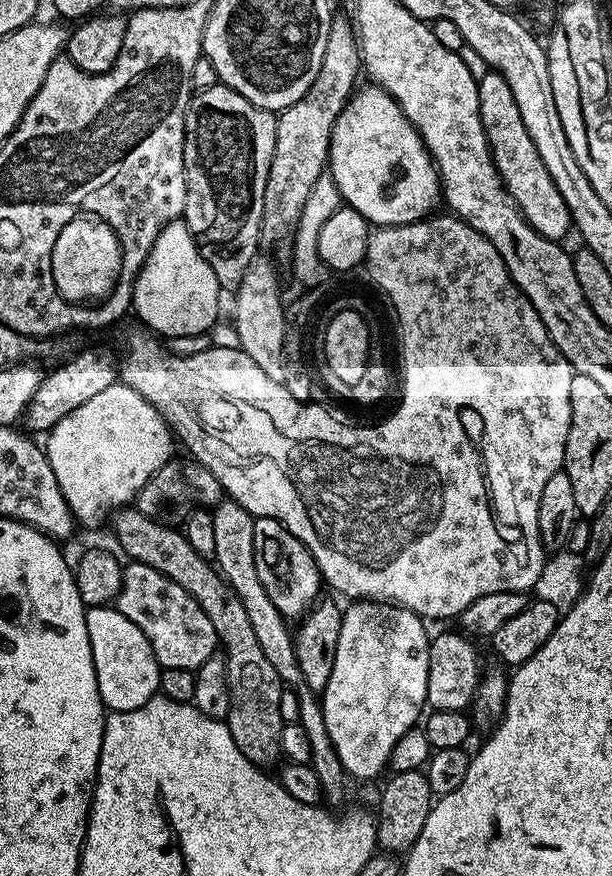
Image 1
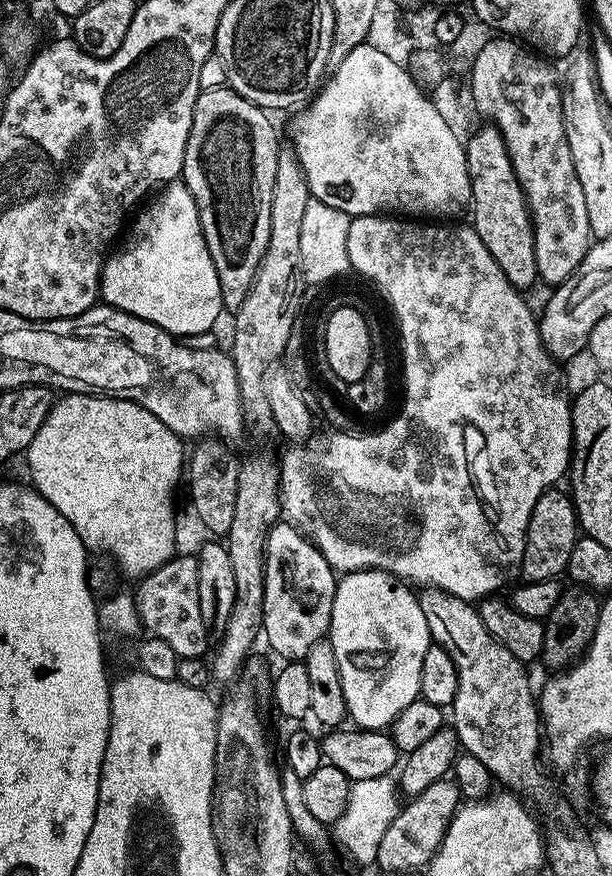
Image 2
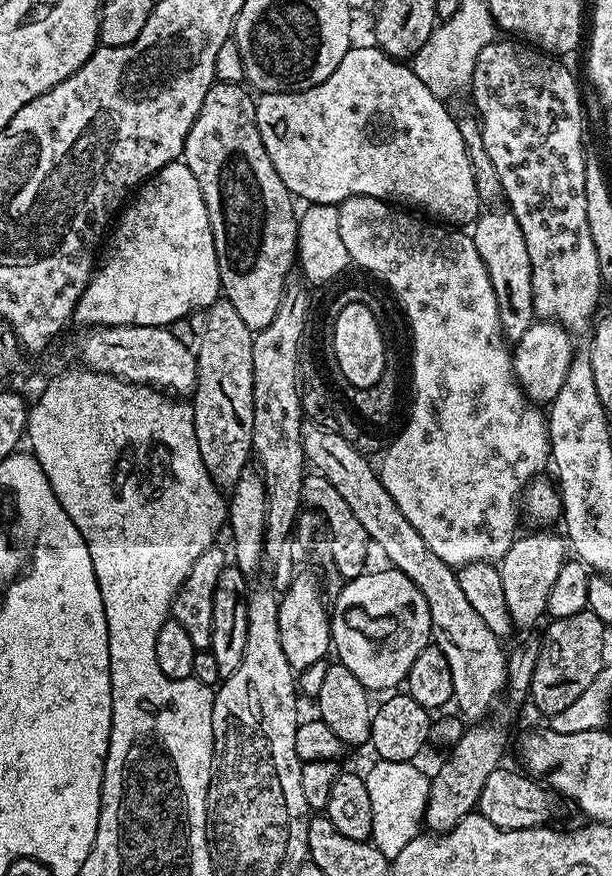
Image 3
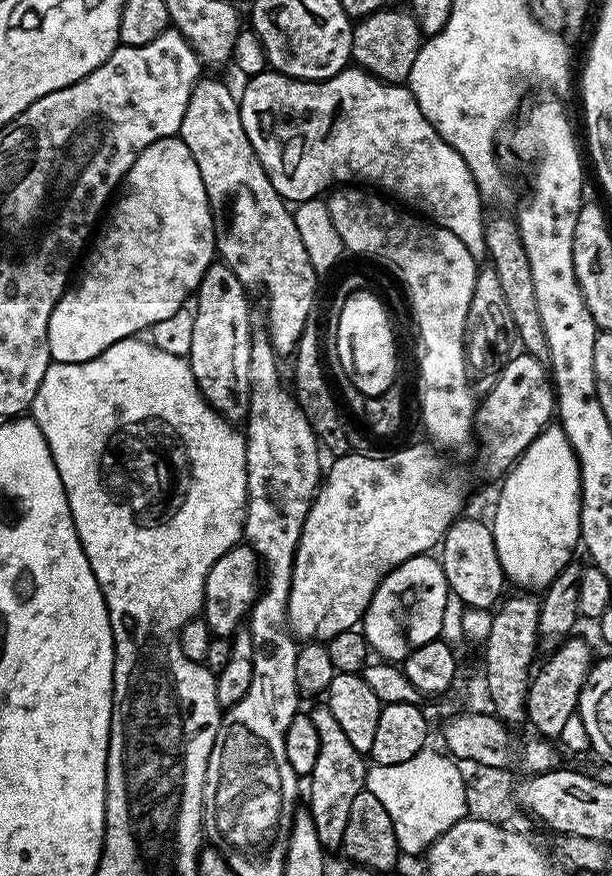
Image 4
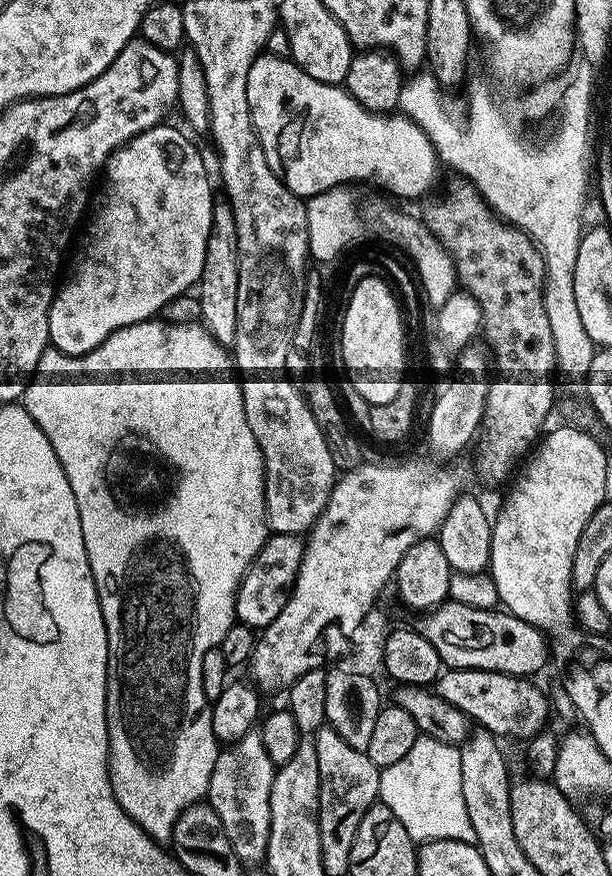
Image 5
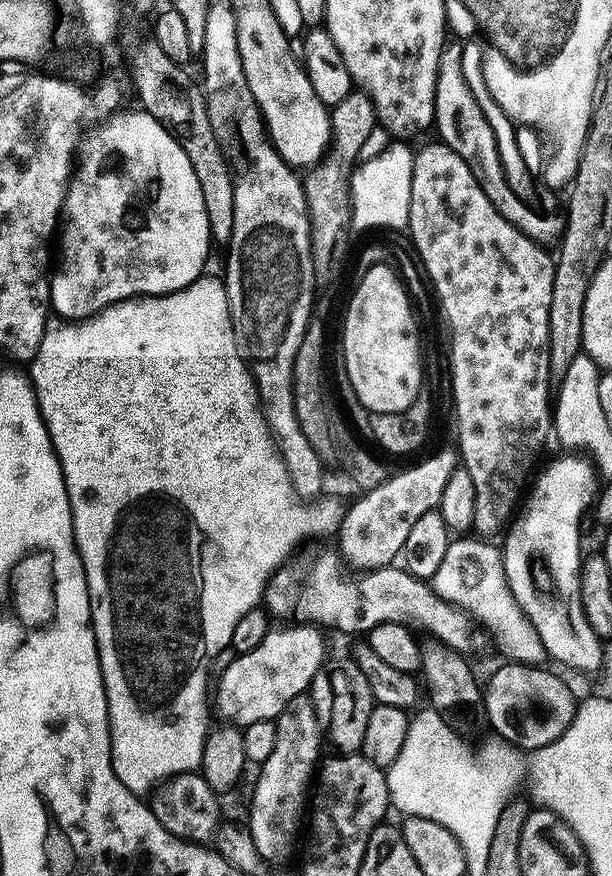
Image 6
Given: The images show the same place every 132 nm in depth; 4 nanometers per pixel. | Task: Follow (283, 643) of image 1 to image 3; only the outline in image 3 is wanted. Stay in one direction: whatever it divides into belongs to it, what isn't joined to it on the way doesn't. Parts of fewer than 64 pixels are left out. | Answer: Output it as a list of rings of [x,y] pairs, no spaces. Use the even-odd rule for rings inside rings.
[[[218,299],[206,310],[204,333],[200,345],[195,345],[196,387],[190,393],[194,414],[194,438],[198,440],[198,454],[221,490],[231,489],[249,467],[254,434],[254,360],[252,329],[242,322],[238,310],[226,299]]]

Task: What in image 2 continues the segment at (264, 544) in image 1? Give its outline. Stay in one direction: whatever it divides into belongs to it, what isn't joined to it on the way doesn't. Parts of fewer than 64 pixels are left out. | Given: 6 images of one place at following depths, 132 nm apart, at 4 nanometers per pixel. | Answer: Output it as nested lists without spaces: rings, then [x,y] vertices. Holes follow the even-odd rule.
[[[278,522],[268,532],[264,547],[264,627],[263,639],[281,656],[281,661],[303,661],[304,655],[314,646],[314,642],[325,639],[334,610],[334,594],[338,576],[330,562],[317,550],[315,544],[291,522]]]

